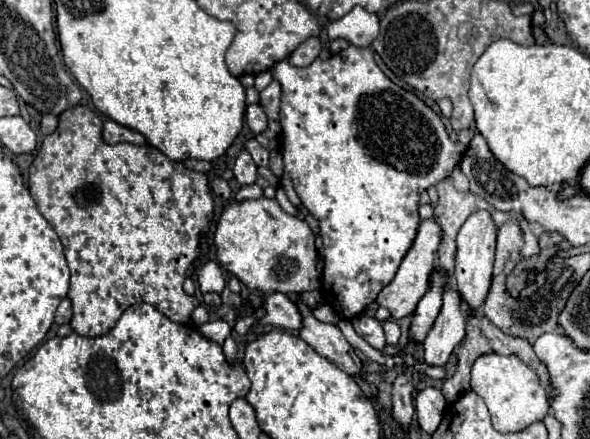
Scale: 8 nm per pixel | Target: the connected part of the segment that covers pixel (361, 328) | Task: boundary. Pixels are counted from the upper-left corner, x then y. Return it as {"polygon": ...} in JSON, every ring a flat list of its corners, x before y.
{"polygon":[[360,314,360,316,356,316,352,320,352,326,372,348,376,348,376,350,384,350,386,348,384,330,382,330,382,324,376,318]]}

